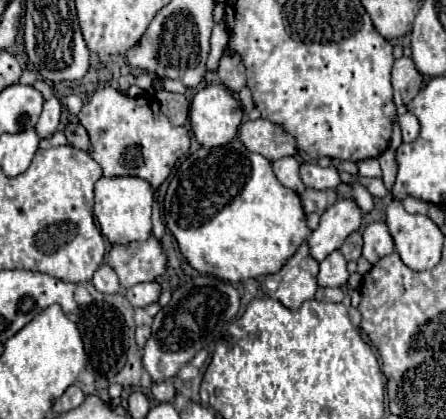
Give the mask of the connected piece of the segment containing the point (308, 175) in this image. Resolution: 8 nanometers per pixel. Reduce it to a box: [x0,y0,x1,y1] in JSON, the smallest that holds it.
[300,162,340,190]

